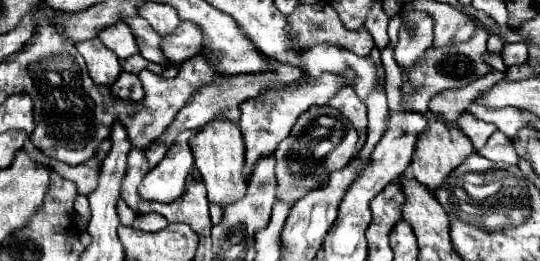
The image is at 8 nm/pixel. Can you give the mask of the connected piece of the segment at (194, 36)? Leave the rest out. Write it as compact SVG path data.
M182 22L170 36L162 38L162 52L166 52L166 60L182 64L184 60L190 60L192 56L196 56L202 50L202 32L196 24L192 22Z

